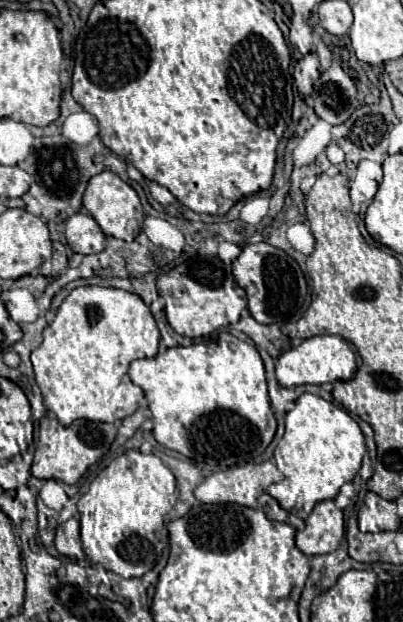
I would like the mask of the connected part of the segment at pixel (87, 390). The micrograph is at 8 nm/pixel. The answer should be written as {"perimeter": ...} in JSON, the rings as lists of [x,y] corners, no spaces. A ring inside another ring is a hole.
{"perimeter":[[[99,285],[75,287],[57,309],[53,323],[45,327],[43,343],[31,353],[35,381],[43,393],[47,409],[51,409],[65,427],[75,419],[115,423],[135,413],[143,401],[143,391],[129,379],[129,365],[141,357],[155,357],[159,339],[157,321],[139,295]]]}

